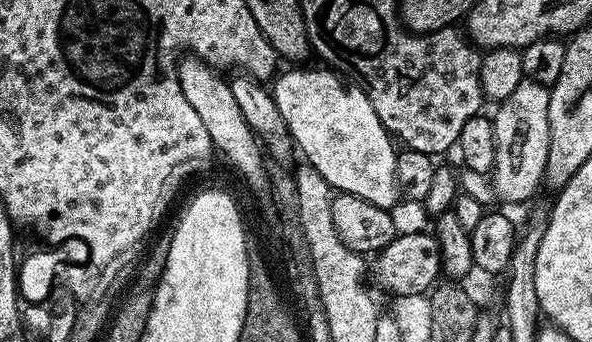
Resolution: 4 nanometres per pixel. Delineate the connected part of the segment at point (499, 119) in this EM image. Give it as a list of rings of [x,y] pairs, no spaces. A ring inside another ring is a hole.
[[[524,81],[506,96],[504,102],[495,107],[496,114],[492,118],[494,128],[494,144],[496,145],[496,159],[490,167],[490,177],[493,187],[496,190],[496,197],[508,202],[524,202],[527,198],[532,198],[539,188],[540,182],[545,181],[544,169],[548,159],[548,149],[550,148],[550,96],[549,87],[543,86],[541,82]]]

